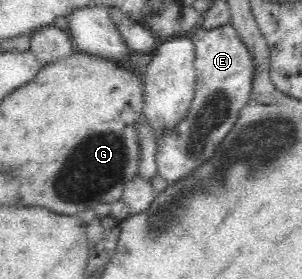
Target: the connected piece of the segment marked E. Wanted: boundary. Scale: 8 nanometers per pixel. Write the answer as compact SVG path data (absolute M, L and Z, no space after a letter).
M232 26L200 29L192 36L192 42L195 46L194 64L197 76L192 106L188 110L188 116L178 124L176 132L156 140L158 172L170 185L176 185L176 182L188 178L212 158L217 146L234 128L240 117L240 110L249 101L260 66L256 55Z

